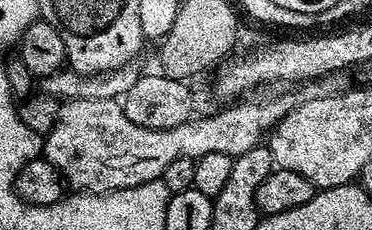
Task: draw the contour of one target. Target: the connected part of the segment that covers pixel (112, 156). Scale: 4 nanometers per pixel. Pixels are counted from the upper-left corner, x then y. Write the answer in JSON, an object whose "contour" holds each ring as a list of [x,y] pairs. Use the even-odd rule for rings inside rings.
{"contour":[[[311,81],[265,103],[241,101],[226,106],[229,108],[219,115],[205,115],[202,119],[194,117],[183,125],[175,125],[175,129],[143,129],[143,125],[127,121],[124,106],[116,99],[71,99],[61,103],[55,129],[44,136],[43,157],[55,165],[62,180],[72,190],[74,187],[89,195],[120,193],[123,189],[160,179],[163,169],[167,169],[171,161],[179,161],[179,157],[194,161],[207,157],[207,153],[227,153],[236,157],[262,146],[269,132],[287,117],[287,113],[320,98],[323,94],[321,86],[320,82]]]}

